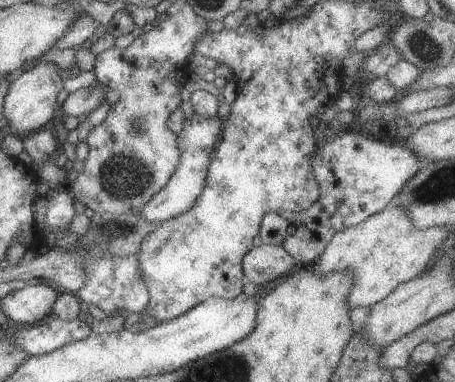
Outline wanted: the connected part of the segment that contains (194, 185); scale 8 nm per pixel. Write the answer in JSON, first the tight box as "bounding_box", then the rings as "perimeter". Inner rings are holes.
{"bounding_box":[137,112,223,224],"perimeter":[[[195,112],[191,117],[185,119],[185,125],[179,135],[178,149],[180,152],[179,166],[175,169],[173,176],[161,191],[157,191],[149,203],[143,205],[143,209],[137,213],[141,219],[145,219],[147,223],[161,224],[165,221],[179,217],[189,211],[196,203],[197,197],[203,193],[205,189],[205,179],[207,179],[207,169],[209,163],[213,159],[213,155],[219,141],[221,141],[221,133],[223,132],[222,119],[215,117],[200,117]]]}

